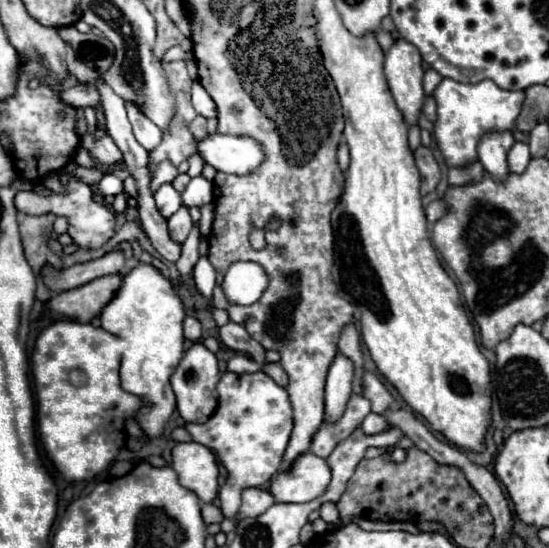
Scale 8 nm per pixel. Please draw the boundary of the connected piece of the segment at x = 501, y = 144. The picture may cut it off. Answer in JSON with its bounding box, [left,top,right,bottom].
[477,132,515,180]

